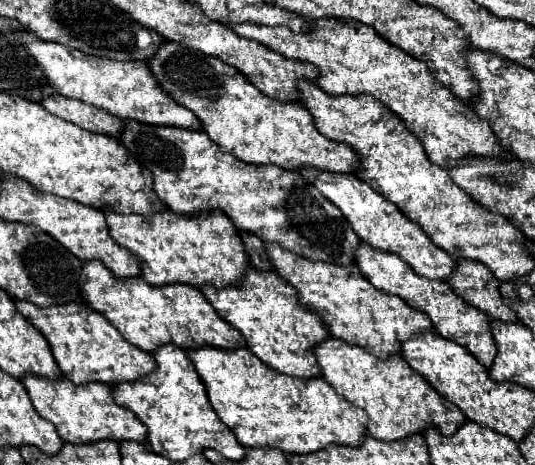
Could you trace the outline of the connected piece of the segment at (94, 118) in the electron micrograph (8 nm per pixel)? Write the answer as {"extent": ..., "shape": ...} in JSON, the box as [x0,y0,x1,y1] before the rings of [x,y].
{"extent":[41,94,123,136],"shape":[[[61,94],[43,96],[41,104],[51,114],[55,114],[67,122],[73,122],[85,130],[91,130],[91,132],[117,136],[123,130],[123,122],[119,118],[115,118],[113,114],[107,114],[101,108],[95,108],[95,106],[79,102],[79,100],[71,100],[71,98],[61,96]]]}

